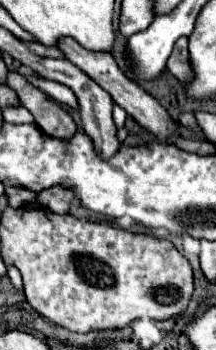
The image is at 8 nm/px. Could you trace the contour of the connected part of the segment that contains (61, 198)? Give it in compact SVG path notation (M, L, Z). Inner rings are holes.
M64 186L46 188L38 194L38 204L56 212L56 214L66 214L70 210L72 200L74 200L74 190L64 188Z

